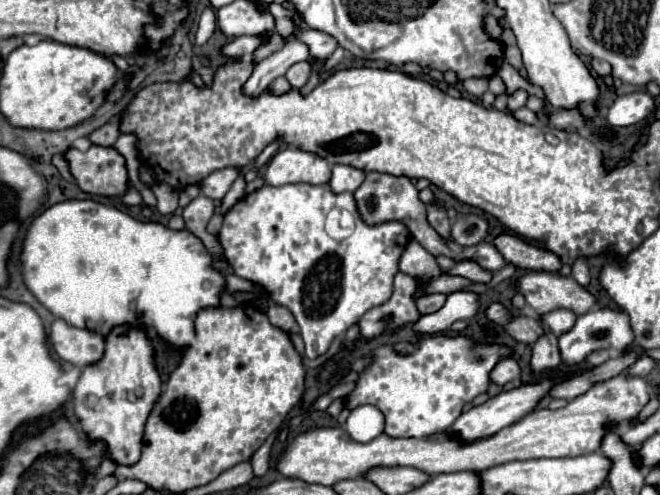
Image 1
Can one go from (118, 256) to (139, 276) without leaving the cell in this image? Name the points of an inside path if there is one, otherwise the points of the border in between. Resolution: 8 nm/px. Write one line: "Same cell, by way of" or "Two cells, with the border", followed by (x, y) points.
Same cell, by way of (131, 264)

